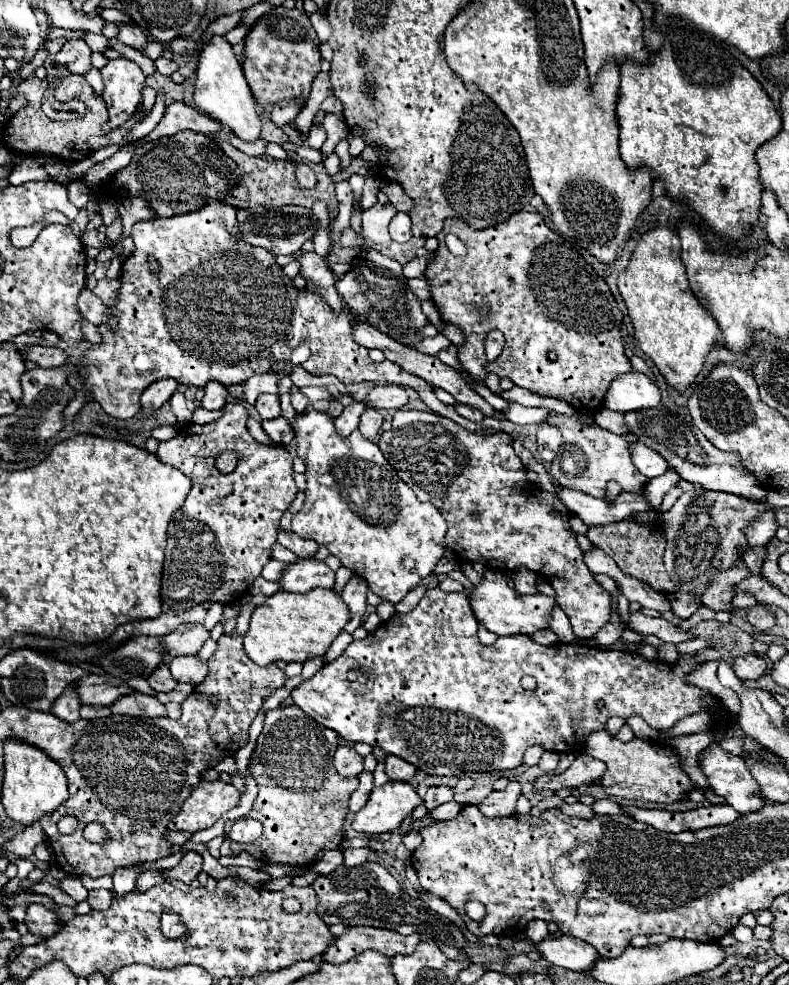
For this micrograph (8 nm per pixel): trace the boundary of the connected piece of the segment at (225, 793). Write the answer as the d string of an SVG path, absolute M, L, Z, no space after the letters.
M221 780L199 782L199 786L185 800L181 812L173 818L171 830L199 832L213 826L227 810L239 804L239 790Z

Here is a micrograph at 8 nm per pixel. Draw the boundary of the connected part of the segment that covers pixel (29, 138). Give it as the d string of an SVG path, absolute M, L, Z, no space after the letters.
M35 76L23 80L19 84L19 92L27 96L27 106L21 108L15 116L9 118L7 122L7 128L3 132L3 144L11 150L11 152L17 152L17 154L51 154L63 162L79 162L79 160L85 160L91 152L103 148L103 146L109 146L109 144L121 144L125 140L125 136L131 132L131 128L141 122L141 110L135 112L135 116L123 124L123 128L115 128L115 132L107 132L103 134L101 132L101 124L107 122L107 106L103 104L103 100L93 92L93 88L85 82L83 76L67 76L63 78L57 88L55 88L55 96L61 100L61 102L69 102L73 98L81 100L85 106L87 106L87 112L83 118L79 120L71 120L71 122L51 122L43 110L41 110L41 98L43 98L43 92L45 92L45 86L47 82L45 80L39 80Z

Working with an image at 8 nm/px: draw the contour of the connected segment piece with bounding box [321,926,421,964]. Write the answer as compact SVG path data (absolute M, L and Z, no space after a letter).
M351 926L351 928L347 928L345 934L337 936L327 946L327 950L323 952L321 958L331 964L343 964L365 950L377 950L391 958L395 954L415 952L415 946L419 944L419 940L421 938L417 932L413 932L411 936L401 936L397 932L389 932L383 928Z

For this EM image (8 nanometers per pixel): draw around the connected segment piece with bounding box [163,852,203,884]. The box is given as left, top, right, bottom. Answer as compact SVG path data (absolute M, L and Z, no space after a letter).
M185 852L181 862L175 868L165 870L163 876L165 876L165 880L181 880L185 884L191 884L197 878L197 874L201 872L201 864L203 864L203 860L197 852Z

